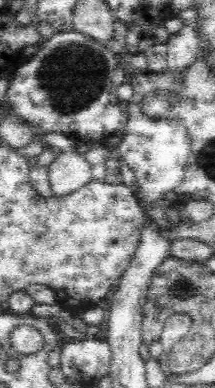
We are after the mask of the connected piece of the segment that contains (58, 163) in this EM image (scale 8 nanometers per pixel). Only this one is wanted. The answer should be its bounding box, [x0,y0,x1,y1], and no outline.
[48,152,93,196]

